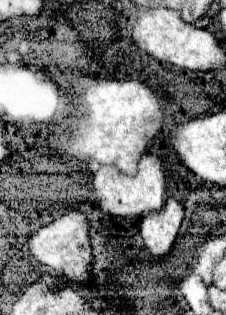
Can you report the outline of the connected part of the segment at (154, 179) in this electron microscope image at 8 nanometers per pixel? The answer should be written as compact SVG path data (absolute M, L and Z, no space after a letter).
M144 155L138 163L138 173L134 177L122 175L114 167L100 167L92 175L92 183L94 183L94 193L98 197L96 201L98 209L110 217L138 217L162 209L166 201L166 179L162 163L156 155Z

